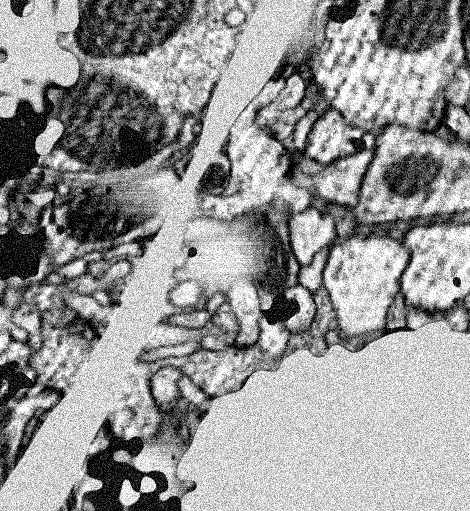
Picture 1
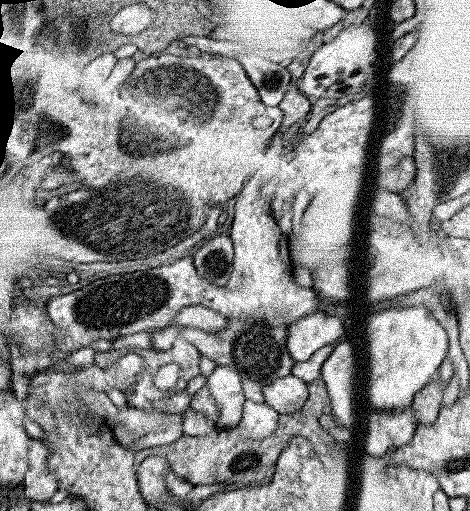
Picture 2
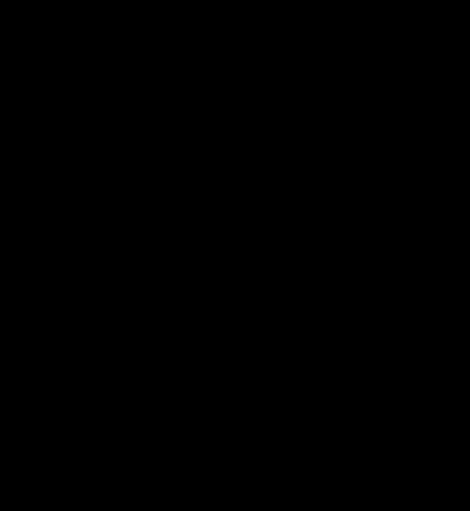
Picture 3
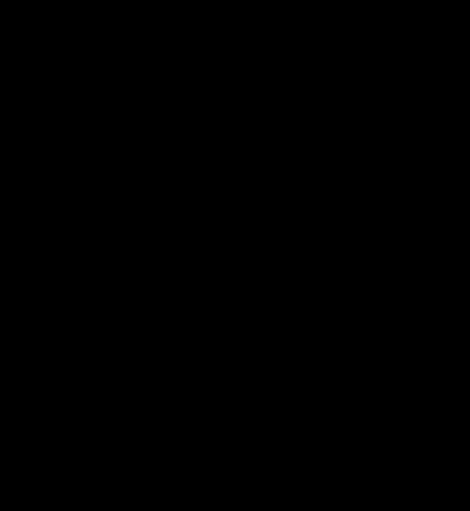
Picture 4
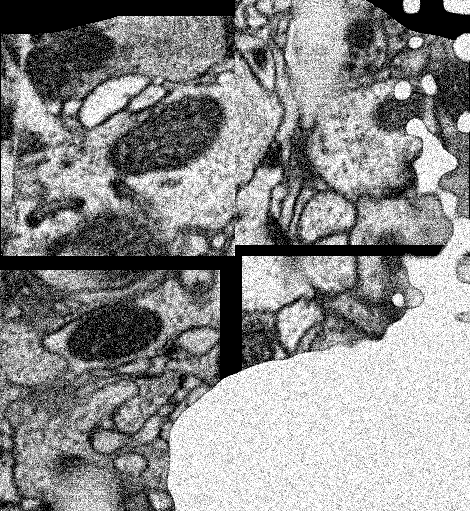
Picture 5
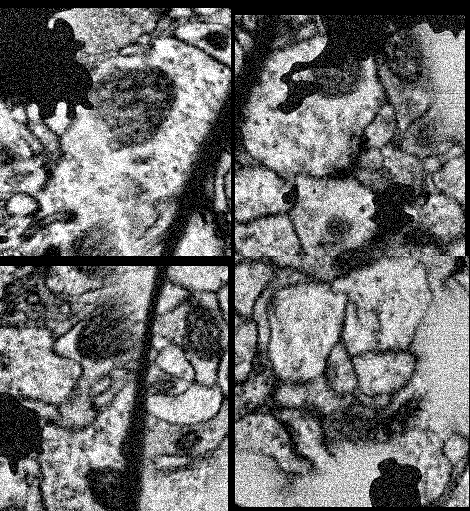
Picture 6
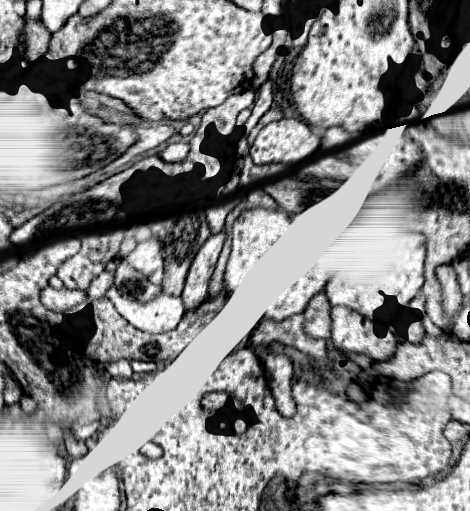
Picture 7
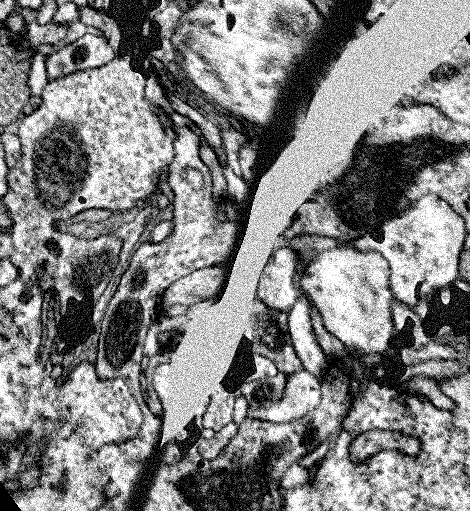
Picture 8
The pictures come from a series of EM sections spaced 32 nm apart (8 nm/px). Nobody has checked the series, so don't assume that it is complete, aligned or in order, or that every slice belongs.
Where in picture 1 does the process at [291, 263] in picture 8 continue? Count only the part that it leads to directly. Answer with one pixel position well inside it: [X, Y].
[311, 230]

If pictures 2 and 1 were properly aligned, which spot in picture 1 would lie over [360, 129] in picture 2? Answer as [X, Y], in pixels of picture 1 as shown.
[362, 35]

